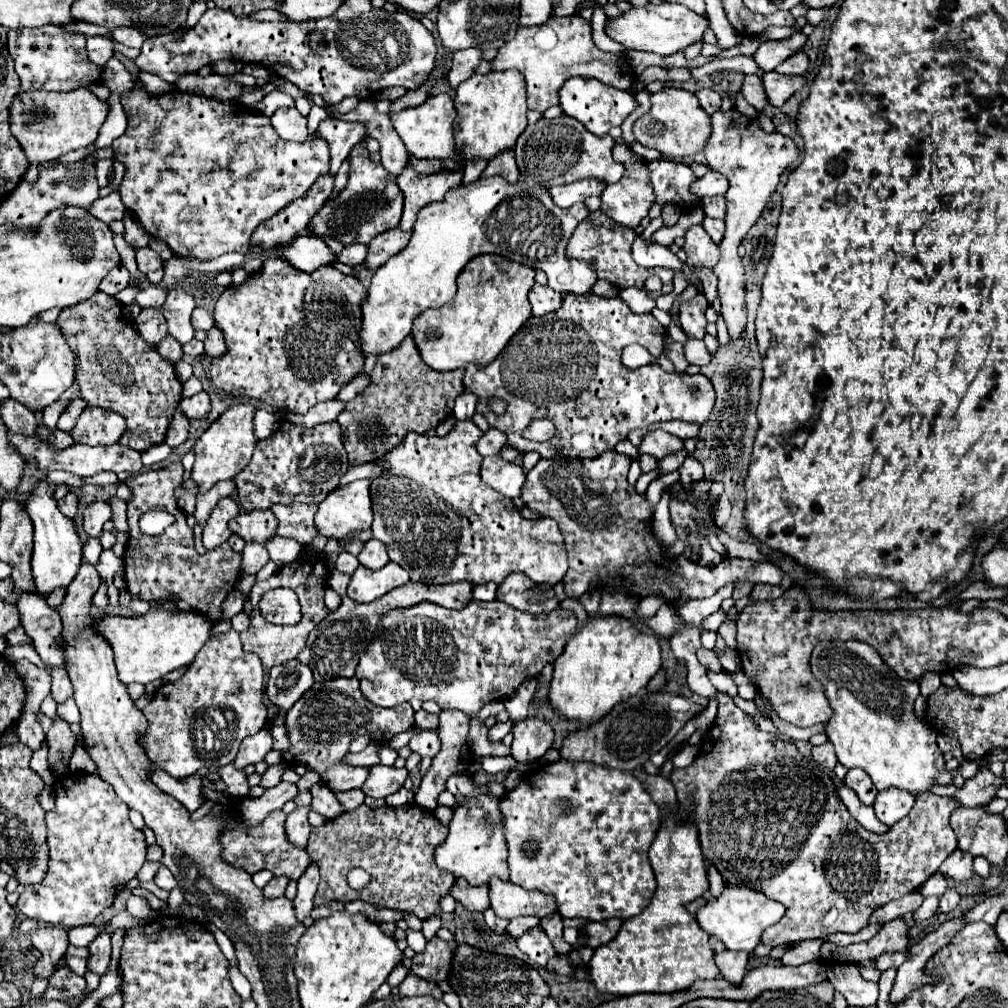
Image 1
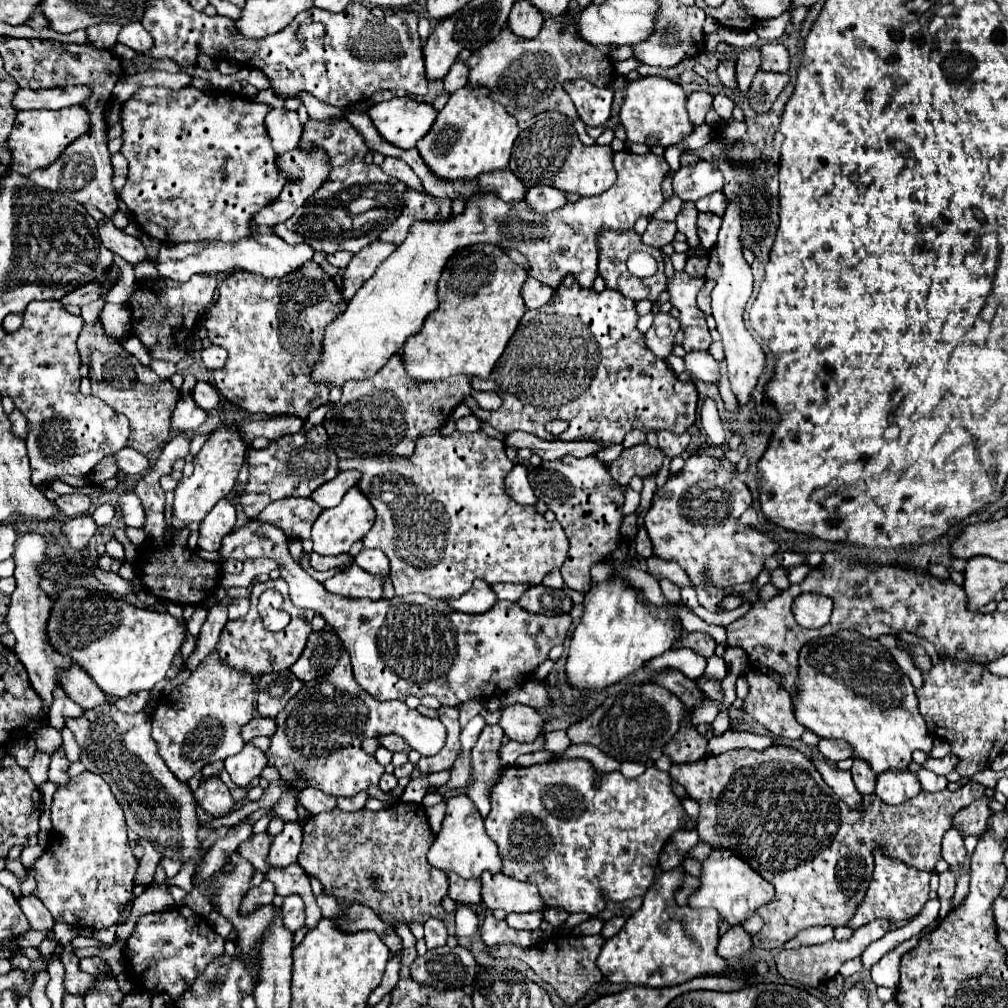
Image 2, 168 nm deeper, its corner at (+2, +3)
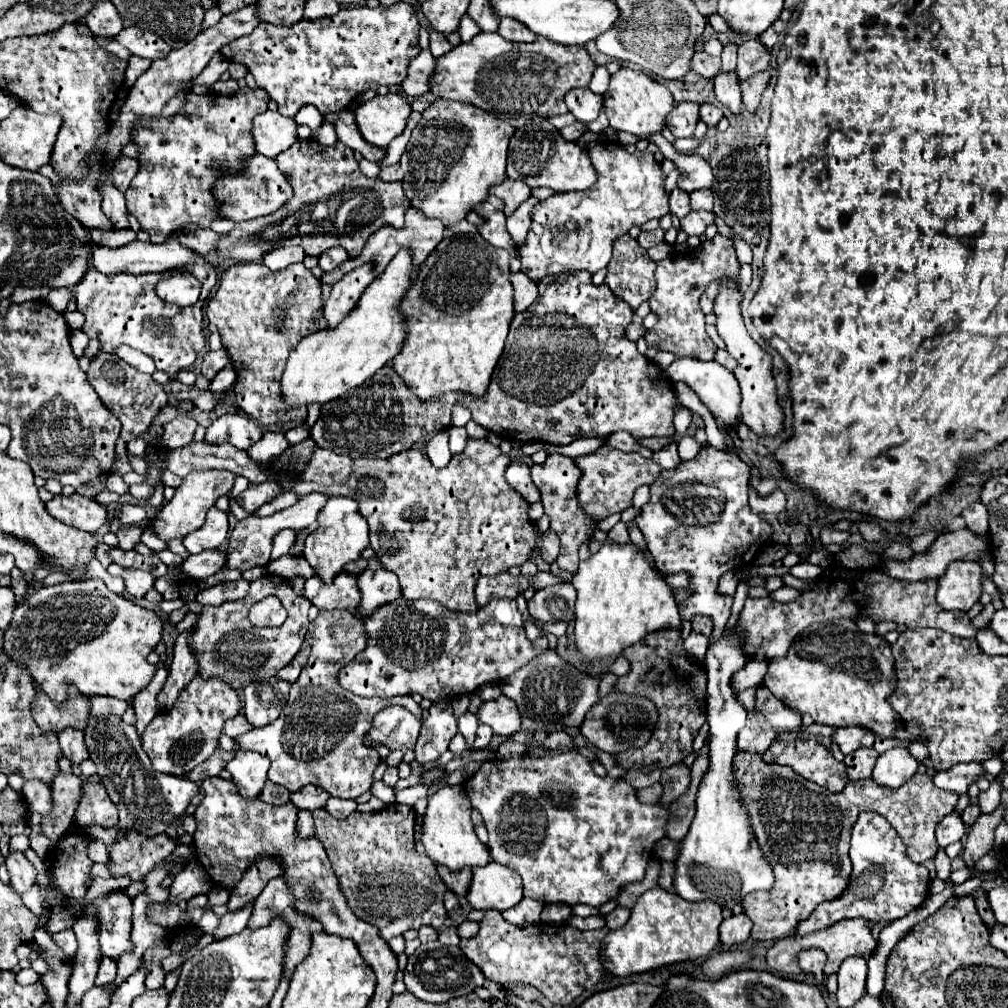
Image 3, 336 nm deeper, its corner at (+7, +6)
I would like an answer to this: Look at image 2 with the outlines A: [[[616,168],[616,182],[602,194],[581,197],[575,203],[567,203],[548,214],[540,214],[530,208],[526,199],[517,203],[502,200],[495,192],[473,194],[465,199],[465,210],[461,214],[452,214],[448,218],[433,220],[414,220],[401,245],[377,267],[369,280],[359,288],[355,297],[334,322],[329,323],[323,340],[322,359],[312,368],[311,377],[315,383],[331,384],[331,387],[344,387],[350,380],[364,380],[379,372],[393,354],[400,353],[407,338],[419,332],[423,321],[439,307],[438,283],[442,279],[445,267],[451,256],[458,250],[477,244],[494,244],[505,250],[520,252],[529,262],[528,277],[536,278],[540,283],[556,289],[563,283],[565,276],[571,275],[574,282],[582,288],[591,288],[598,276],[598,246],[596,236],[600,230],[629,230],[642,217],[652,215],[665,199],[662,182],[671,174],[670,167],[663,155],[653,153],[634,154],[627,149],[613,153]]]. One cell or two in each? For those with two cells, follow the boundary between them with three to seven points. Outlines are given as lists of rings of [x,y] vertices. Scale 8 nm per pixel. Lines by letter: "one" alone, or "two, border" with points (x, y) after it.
A: one

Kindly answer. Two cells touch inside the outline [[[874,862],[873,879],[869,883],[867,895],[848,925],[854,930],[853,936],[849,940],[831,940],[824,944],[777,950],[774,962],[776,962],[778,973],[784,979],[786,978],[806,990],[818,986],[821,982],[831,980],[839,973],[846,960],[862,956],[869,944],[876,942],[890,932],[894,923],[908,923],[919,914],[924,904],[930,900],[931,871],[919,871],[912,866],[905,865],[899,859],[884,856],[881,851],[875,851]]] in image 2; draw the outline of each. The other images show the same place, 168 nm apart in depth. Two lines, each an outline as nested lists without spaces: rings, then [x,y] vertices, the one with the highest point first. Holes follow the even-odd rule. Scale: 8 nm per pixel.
[[[881,851],[874,853],[875,869],[873,879],[869,883],[867,895],[863,903],[855,911],[855,916],[848,927],[854,931],[870,924],[873,920],[889,920],[893,924],[912,920],[922,910],[929,899],[931,871],[919,871],[912,866],[907,866],[899,859],[884,856]]]
[[[878,919],[855,930],[849,940],[831,940],[824,944],[801,946],[794,949],[782,948],[777,950],[776,956],[774,957],[776,969],[784,979],[786,978],[792,981],[797,986],[806,990],[816,987],[819,983],[829,981],[835,977],[846,960],[862,956],[863,951],[869,947],[869,944],[883,938],[892,928],[893,923],[889,922],[889,920]]]

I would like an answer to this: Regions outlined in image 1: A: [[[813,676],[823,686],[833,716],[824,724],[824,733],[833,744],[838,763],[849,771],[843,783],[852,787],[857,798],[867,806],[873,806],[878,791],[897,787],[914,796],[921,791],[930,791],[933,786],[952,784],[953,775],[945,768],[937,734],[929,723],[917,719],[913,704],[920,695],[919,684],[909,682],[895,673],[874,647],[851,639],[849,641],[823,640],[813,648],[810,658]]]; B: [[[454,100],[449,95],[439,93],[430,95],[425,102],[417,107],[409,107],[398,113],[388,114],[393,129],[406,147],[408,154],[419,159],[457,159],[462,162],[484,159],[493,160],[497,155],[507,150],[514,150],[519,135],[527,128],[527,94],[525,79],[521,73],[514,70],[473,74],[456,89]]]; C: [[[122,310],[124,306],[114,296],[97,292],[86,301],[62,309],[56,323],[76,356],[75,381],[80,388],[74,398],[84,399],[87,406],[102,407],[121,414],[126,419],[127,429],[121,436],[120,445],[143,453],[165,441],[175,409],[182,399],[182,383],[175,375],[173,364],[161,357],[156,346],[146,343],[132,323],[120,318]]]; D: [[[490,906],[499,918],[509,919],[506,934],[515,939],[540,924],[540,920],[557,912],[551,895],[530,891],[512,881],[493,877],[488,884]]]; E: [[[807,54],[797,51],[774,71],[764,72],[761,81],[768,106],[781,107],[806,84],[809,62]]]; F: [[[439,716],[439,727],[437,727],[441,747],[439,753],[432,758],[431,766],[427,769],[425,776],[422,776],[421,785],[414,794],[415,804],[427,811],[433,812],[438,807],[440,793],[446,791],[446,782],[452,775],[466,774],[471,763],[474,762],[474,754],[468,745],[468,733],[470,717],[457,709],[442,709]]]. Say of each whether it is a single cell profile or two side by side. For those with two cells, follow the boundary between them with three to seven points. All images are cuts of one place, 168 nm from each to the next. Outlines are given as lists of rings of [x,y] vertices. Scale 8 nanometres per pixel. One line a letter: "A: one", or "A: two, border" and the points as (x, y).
A: two, border (849, 770), (854, 767), (862, 768), (878, 790)
B: two, border (453, 100), (455, 115), (452, 123), (452, 136), (456, 147), (455, 156), (457, 158)
C: one
D: two, border (510, 920), (514, 916), (522, 915), (534, 915), (539, 920)
E: two, border (774, 71), (780, 74), (805, 76)
F: one

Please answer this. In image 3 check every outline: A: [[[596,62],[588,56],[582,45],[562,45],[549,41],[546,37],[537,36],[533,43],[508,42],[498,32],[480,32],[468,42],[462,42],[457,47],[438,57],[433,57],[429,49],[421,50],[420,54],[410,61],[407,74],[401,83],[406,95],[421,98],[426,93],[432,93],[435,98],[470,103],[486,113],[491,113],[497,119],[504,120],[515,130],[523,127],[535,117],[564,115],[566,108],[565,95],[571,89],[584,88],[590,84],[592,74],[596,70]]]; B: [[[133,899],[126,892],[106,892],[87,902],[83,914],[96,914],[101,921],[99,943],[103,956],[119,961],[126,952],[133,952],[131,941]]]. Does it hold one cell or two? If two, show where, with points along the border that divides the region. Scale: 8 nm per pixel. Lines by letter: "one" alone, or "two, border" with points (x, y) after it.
A: two, border (436, 59), (428, 79), (429, 91)
B: one

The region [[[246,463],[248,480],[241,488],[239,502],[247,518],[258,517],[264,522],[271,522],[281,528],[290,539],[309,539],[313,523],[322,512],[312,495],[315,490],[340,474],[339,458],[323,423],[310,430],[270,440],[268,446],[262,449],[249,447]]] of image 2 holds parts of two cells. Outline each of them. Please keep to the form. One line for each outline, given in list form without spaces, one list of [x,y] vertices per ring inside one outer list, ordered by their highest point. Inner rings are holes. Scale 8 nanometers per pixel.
[[[323,423],[311,427],[310,430],[294,432],[281,436],[278,440],[270,440],[268,446],[262,449],[249,447],[246,463],[248,464],[248,480],[241,488],[239,502],[240,506],[243,507],[243,512],[250,519],[259,517],[261,511],[275,500],[288,497],[310,498],[314,495],[315,490],[323,487],[323,484],[330,482],[330,480],[334,480],[335,476],[340,474],[339,458],[331,445],[331,441],[329,441],[327,429]]]
[[[288,497],[268,504],[258,518],[277,525],[290,539],[304,541],[311,537],[313,523],[321,512],[312,497]]]

